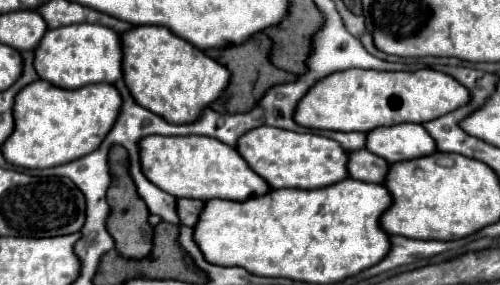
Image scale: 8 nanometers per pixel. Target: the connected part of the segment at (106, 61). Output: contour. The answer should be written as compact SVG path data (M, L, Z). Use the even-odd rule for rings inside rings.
M97 23L65 25L47 29L35 49L35 71L45 81L61 89L77 89L89 83L115 83L121 79L121 37Z

